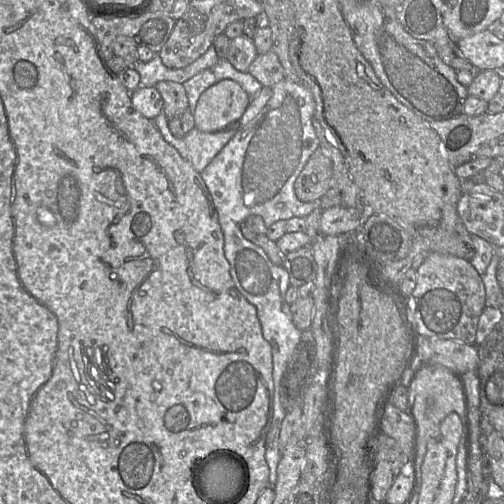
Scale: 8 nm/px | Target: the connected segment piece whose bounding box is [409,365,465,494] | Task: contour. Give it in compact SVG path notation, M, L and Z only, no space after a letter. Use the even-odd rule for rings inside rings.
M441 365L424 366L419 369L412 380L409 392L413 397L413 412L418 422L416 459L417 483L414 493L419 494L421 486L421 465L426 453L428 439L431 437L437 437L440 434L440 423L451 412L456 412L460 416L462 426L464 426L465 405L458 379L452 370Z

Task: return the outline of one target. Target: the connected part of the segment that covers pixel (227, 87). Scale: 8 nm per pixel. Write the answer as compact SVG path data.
M224 79L206 89L194 111L195 128L202 132L218 132L241 119L250 98L235 80Z

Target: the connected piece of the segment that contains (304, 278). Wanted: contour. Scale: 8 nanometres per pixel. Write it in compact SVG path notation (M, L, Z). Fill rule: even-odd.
M304 246L284 256L285 269L290 285L300 287L308 282L315 282L317 264L311 246Z

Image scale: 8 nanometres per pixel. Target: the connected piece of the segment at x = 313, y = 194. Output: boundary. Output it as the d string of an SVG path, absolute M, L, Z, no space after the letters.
M318 147L294 183L297 198L302 202L320 200L331 187L332 175L331 159Z

